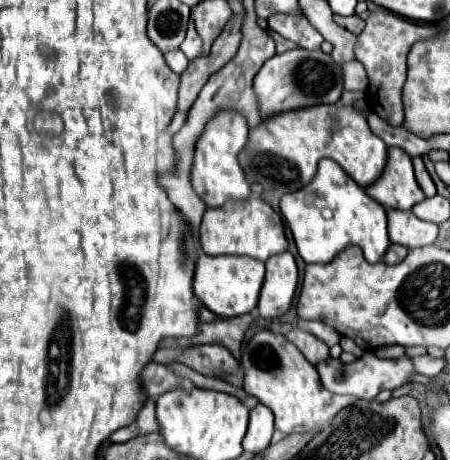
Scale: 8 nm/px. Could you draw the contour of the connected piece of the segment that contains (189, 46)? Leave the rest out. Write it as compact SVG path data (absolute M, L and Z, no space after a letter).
M192 19L188 22L184 43L180 45L180 49L188 57L188 61L192 61L196 57L202 57L202 39L198 37L198 33L194 29L194 21Z

